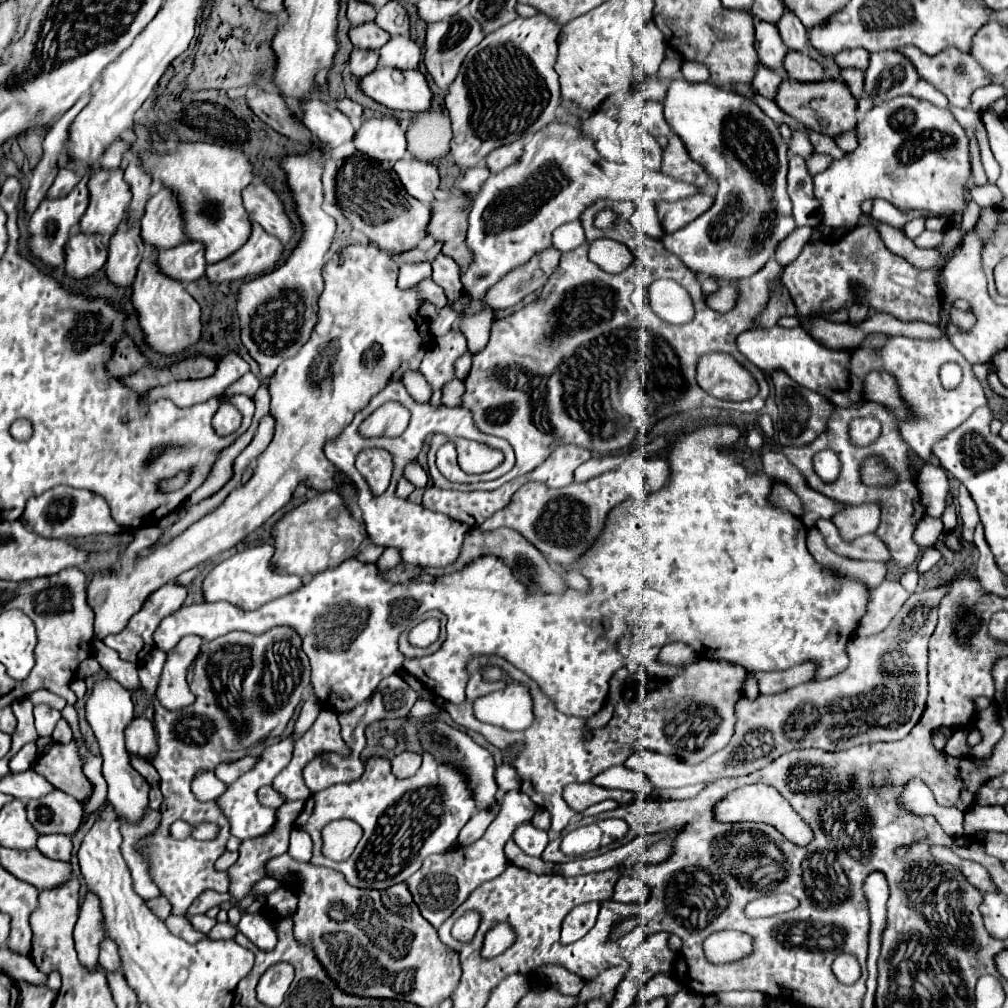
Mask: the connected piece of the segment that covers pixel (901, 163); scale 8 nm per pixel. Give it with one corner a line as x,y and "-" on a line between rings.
895,97
873,107
865,119
857,123
855,131
859,141
857,149
839,161
833,161
825,171
813,177
815,195
823,209
823,225
847,231
853,229
859,221
859,207
865,199
887,199
899,209
927,209
933,215
947,209
963,213
969,201
963,185
971,177
969,137
949,109
939,109
917,97

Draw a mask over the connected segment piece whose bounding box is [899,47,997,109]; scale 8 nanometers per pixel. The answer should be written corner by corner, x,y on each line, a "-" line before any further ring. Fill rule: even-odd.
901,47
899,51
913,63
913,67
917,69
917,73
919,73
923,79
927,79
929,83
933,83
933,85
949,99
949,105
953,105
953,107
963,107
963,109
971,107
971,99
969,99
969,97
973,95
975,89
985,87
985,85
989,85
989,83
997,83
995,77
989,75
989,73
977,63
977,59
973,59
973,55
969,55
967,51
959,51
959,49
955,49
955,47
947,47
945,51
941,51
941,53
933,55
933,57
929,57
929,55
925,55
925,53
917,51
917,47
-
957,65
965,67
965,73
963,73
963,75
955,73
955,67
957,67

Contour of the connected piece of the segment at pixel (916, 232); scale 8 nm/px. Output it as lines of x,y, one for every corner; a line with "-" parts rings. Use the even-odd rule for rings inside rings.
913,219
913,221
910,221
907,225
905,225
903,230
909,238
914,240
925,230
925,219

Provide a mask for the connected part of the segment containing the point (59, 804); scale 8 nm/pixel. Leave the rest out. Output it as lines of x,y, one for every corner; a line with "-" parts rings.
57,789
41,799
27,801
29,821
41,835
73,835
83,821
83,811
85,807
77,799

